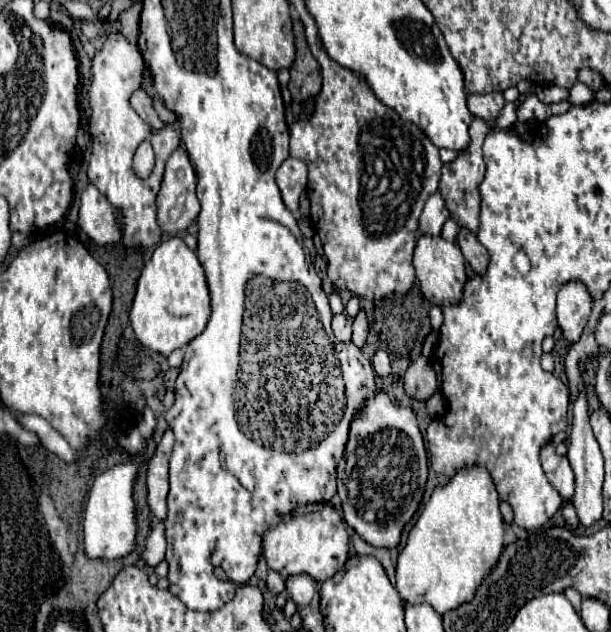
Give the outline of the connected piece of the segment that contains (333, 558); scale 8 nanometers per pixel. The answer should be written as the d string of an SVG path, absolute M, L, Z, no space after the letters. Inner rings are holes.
M326 503L296 505L292 513L282 515L280 523L270 527L262 537L262 553L268 569L282 577L308 573L314 581L324 583L340 571L348 559L348 531L341 514Z

